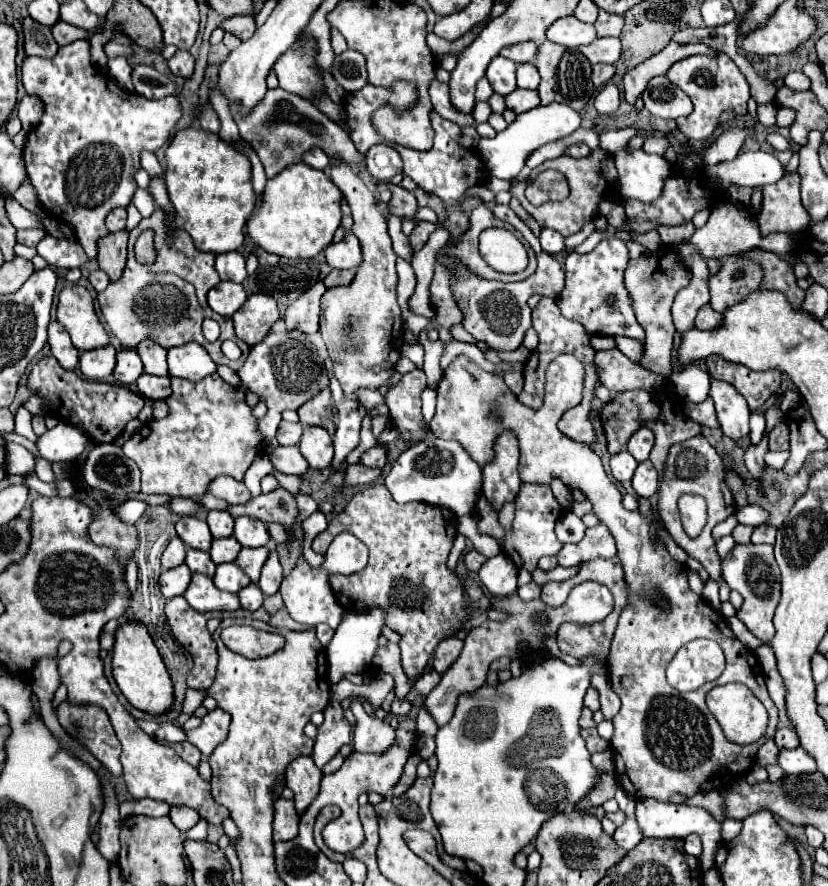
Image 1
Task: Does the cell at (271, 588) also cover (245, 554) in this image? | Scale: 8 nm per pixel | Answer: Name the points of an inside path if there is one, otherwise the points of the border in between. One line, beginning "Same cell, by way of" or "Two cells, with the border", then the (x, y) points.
Two cells, with the border (258, 584), (261, 575), (261, 570), (263, 569), (264, 563), (268, 560), (268, 557), (271, 555), (271, 553)

